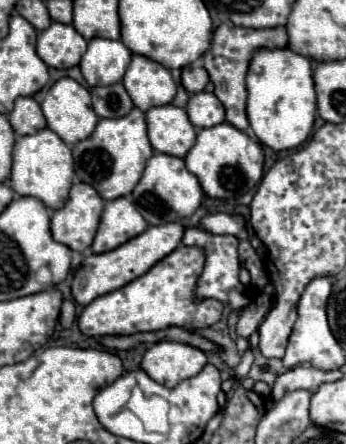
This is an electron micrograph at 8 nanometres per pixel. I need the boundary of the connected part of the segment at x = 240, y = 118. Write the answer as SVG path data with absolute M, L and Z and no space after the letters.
M224 21L212 37L210 49L202 55L202 67L208 71L210 81L214 83L214 95L224 103L226 121L240 131L248 129L246 117L246 71L250 65L252 55L262 47L286 47L286 27L272 27L272 29L244 29L236 27L234 23Z

